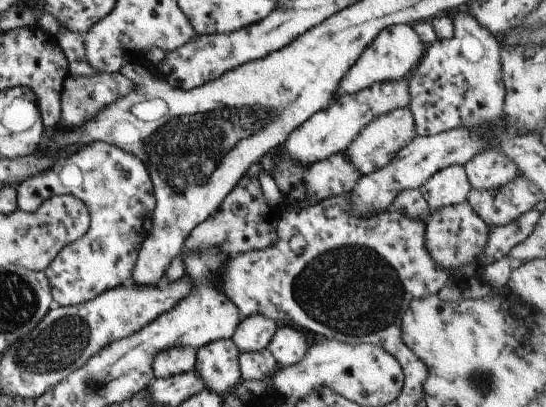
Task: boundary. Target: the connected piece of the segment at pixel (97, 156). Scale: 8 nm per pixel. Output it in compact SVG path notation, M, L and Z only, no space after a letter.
M100 141L82 146L69 157L61 157L47 171L25 179L17 186L18 209L25 213L35 213L43 201L54 195L63 194L74 195L85 202L90 213L90 226L81 239L61 249L57 257L51 261L51 265L44 269L51 285L54 306L61 307L81 305L117 285L128 284L131 281L138 251L141 249L140 245L151 233L153 227L156 205L153 182L143 161L135 157L133 153L121 151L113 145Z

